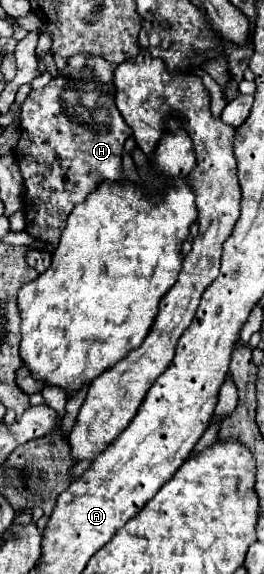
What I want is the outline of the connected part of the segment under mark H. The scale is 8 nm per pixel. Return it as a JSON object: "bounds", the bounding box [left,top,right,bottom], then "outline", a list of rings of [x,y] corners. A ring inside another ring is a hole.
{"bounds":[16,55,132,251],"outline":[[[76,55],[68,61],[70,77],[58,77],[46,87],[30,91],[22,105],[20,121],[20,141],[16,145],[16,161],[20,163],[20,173],[24,177],[24,213],[26,213],[26,231],[40,241],[48,241],[48,251],[54,251],[60,239],[60,233],[66,225],[66,217],[72,207],[86,199],[90,191],[104,179],[122,181],[122,149],[124,141],[130,137],[132,129],[124,123],[120,111],[114,105],[114,83],[112,71],[114,65],[106,63],[100,57]]]}

